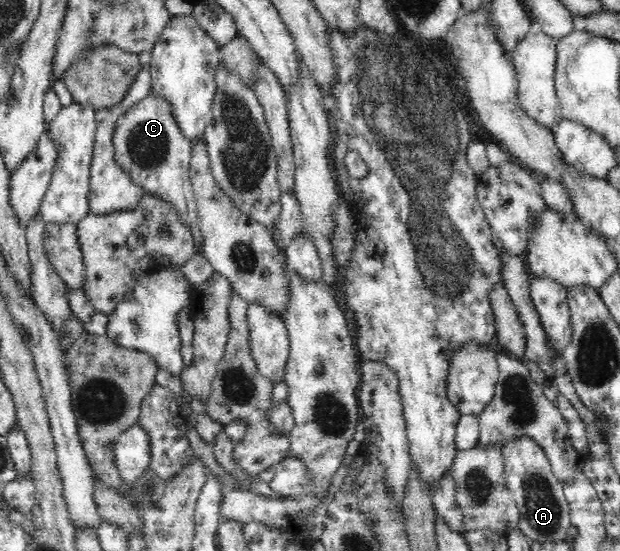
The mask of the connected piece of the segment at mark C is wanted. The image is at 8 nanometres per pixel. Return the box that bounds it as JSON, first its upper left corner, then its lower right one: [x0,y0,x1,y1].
[113,92,204,252]

